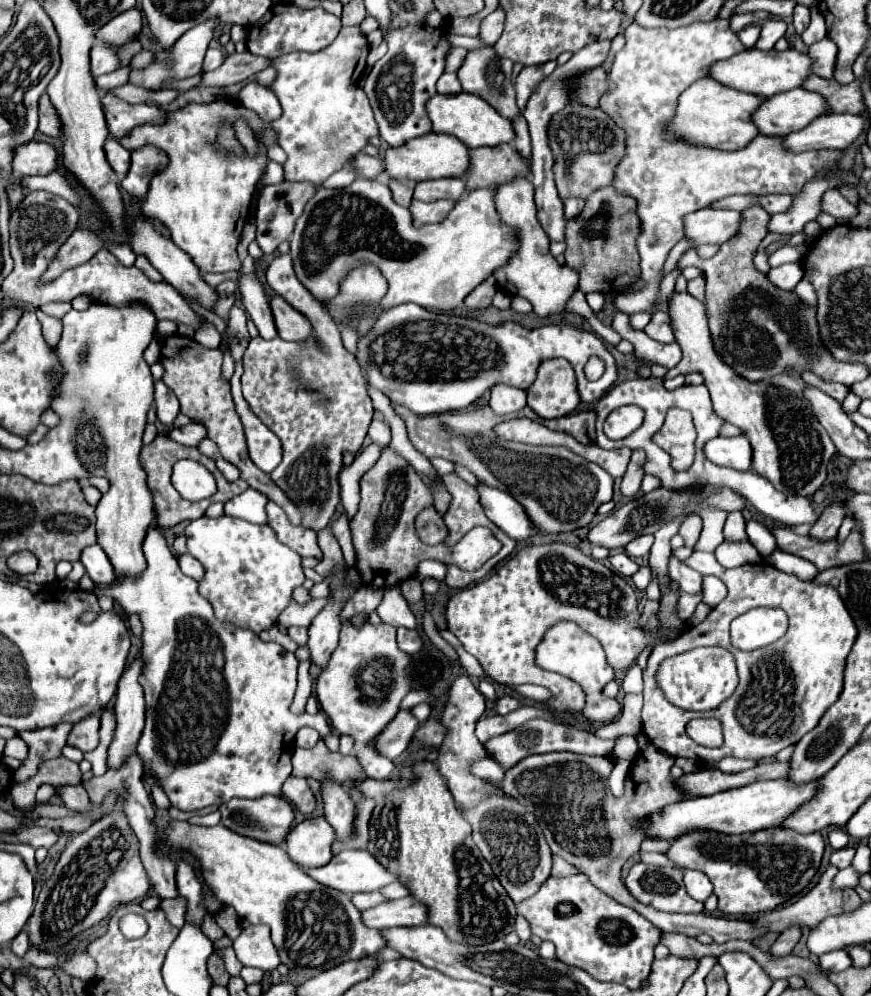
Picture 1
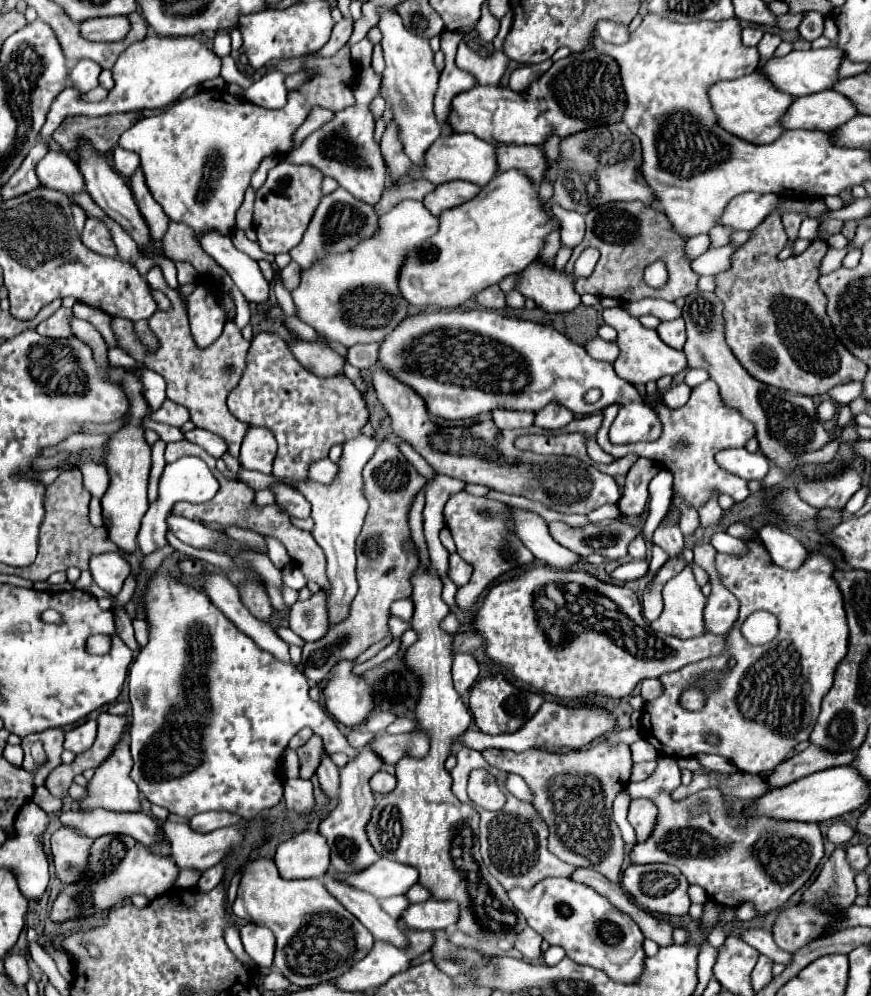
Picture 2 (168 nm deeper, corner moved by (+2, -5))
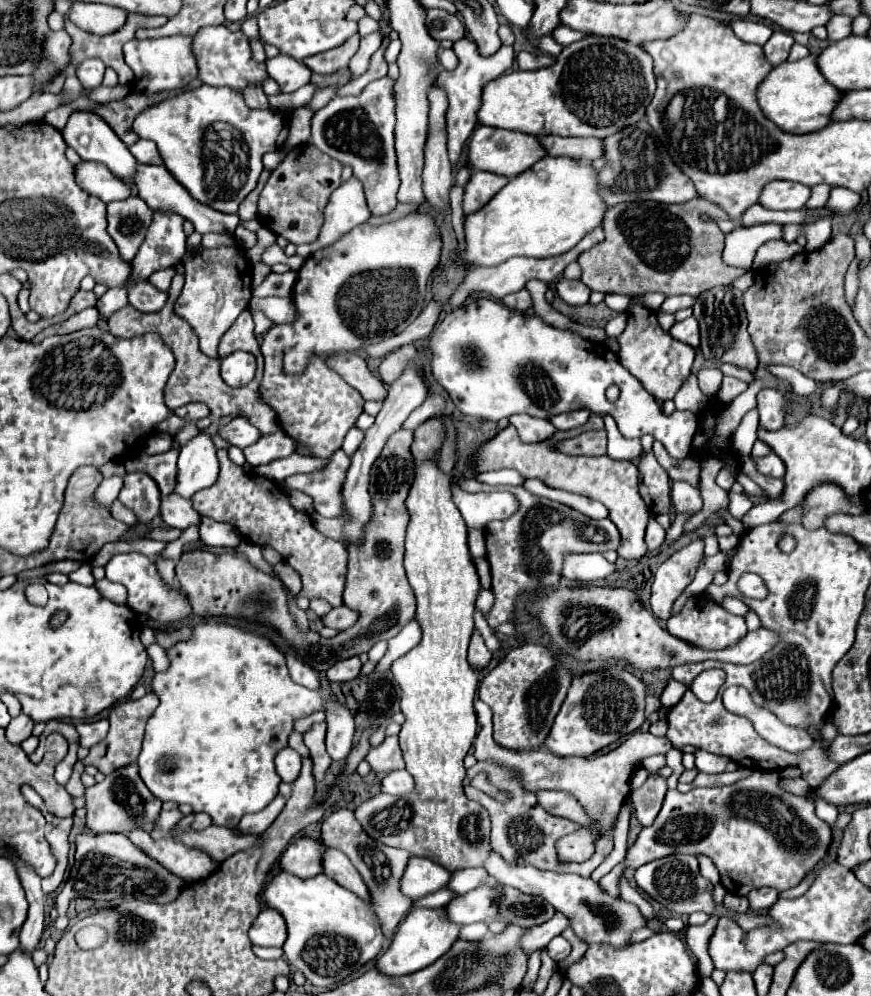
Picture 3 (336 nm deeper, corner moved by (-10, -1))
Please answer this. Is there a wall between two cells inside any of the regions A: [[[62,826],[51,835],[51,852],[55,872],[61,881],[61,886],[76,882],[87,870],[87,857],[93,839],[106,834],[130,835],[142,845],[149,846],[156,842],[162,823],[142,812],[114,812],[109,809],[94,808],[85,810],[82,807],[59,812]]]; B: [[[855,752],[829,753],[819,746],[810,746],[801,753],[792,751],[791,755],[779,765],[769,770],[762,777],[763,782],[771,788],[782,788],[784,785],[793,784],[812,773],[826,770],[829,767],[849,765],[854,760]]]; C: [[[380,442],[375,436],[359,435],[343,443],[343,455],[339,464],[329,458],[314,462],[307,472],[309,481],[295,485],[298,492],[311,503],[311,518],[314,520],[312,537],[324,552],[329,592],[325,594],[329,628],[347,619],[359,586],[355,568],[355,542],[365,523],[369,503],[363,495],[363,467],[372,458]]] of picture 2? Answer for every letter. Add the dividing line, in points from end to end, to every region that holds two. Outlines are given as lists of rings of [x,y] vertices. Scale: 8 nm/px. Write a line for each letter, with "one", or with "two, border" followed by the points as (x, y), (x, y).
A: two, border (62, 826), (65, 825), (76, 829), (92, 840)
B: one
C: two, border (339, 464), (336, 476), (327, 484), (309, 480)

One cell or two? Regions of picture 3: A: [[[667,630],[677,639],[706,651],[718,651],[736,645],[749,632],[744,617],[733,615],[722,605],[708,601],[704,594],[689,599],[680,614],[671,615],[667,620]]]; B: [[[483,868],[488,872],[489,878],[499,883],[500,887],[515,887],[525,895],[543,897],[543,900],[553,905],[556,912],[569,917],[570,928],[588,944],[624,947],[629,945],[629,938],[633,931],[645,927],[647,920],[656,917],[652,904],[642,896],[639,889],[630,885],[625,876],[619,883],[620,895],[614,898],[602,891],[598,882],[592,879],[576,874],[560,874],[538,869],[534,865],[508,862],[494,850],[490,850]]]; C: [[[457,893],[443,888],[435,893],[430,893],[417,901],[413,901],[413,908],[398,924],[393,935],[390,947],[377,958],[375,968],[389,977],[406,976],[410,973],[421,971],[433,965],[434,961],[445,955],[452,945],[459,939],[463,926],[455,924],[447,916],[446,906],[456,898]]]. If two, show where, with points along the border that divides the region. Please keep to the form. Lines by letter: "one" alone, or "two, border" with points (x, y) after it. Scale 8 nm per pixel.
A: one
B: two, border (618, 897), (631, 902), (647, 919)
C: two, border (445, 906), (430, 907), (419, 905), (413, 907)

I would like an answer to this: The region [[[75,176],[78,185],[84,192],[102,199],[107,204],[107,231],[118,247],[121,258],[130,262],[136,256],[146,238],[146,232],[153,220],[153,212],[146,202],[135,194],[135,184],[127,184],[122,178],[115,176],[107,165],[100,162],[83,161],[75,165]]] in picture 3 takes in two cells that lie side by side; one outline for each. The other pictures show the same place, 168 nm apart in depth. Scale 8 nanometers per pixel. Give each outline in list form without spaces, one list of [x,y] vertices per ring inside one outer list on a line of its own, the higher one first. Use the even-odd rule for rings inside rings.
[[[82,160],[80,164],[75,165],[75,176],[79,187],[82,188],[84,192],[102,199],[106,204],[110,203],[110,201],[126,199],[130,197],[130,195],[135,194],[134,183],[127,184],[122,178],[115,176],[107,165],[103,165],[103,163],[100,162],[87,162]]]
[[[137,194],[107,204],[107,231],[122,260],[130,262],[136,256],[152,220],[152,209]]]

